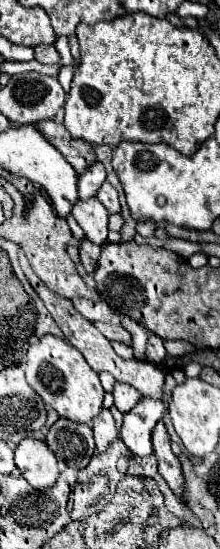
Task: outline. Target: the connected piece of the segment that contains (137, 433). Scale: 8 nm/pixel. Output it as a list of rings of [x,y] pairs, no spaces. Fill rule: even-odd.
[[[172,369],[170,373],[166,373],[166,383],[164,383],[164,391],[162,391],[160,399],[144,397],[142,403],[138,403],[138,407],[134,407],[134,411],[124,415],[124,425],[120,429],[120,439],[124,441],[124,445],[134,455],[146,457],[146,455],[152,453],[150,431],[154,429],[154,423],[158,419],[162,419],[162,415],[166,411],[166,405],[168,405],[168,395],[184,379],[186,377],[180,369]]]

